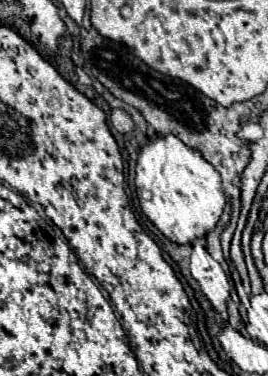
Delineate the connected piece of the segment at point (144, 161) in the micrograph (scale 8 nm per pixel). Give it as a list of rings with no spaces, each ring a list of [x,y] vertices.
[[[172,134],[156,136],[140,148],[134,184],[142,212],[168,240],[176,244],[194,242],[196,238],[214,230],[226,204],[216,168],[212,168],[212,164],[208,164],[200,152],[188,148]]]

